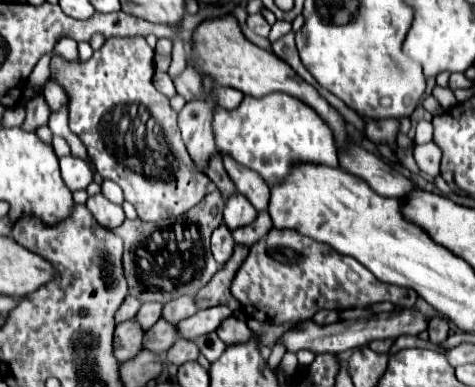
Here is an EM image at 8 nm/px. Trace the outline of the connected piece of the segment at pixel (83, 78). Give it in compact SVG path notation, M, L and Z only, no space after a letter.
M111 37L85 63L57 61L57 79L69 97L69 129L85 143L93 157L97 173L115 181L129 203L135 205L143 221L161 221L177 217L197 205L211 179L197 171L177 127L177 111L171 109L169 99L153 87L153 49L143 37Z

